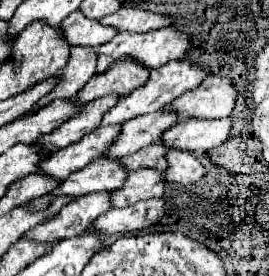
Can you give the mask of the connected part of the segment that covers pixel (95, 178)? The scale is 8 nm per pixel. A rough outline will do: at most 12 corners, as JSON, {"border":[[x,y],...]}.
{"border":[[95,159],[27,207],[45,211],[57,197],[73,199],[119,189],[119,161]]}

